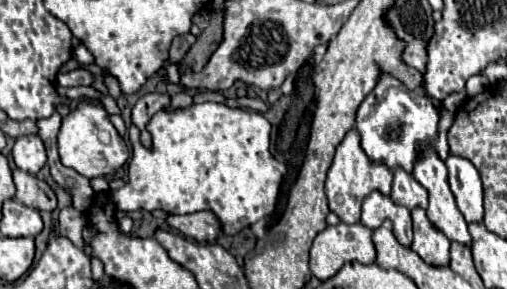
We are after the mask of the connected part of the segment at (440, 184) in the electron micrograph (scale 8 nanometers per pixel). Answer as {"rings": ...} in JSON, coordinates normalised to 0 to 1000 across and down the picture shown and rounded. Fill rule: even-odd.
{"rings":[[[826,505],[826,561],[819,561],[819,588],[815,588],[815,609],[822,616],[826,637],[834,637],[846,664],[846,713],[842,713],[842,747],[846,761],[886,824],[886,830],[897,830],[897,837],[909,837],[909,844],[929,844],[929,817],[925,817],[925,796],[921,796],[921,768],[913,754],[913,740],[905,734],[901,706],[897,706],[897,678],[886,651],[886,630],[882,630],[882,574],[878,561],[866,547],[862,519],[854,505]]]}

